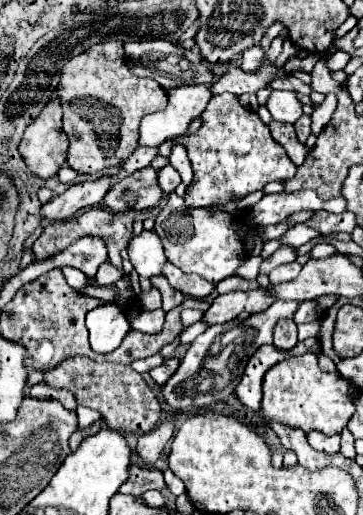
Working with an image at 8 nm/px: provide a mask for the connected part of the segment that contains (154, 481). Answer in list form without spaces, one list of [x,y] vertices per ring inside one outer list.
[[[131,467],[131,475],[127,483],[121,485],[121,493],[141,497],[149,489],[163,489],[163,473],[159,469],[149,469],[149,467]]]

